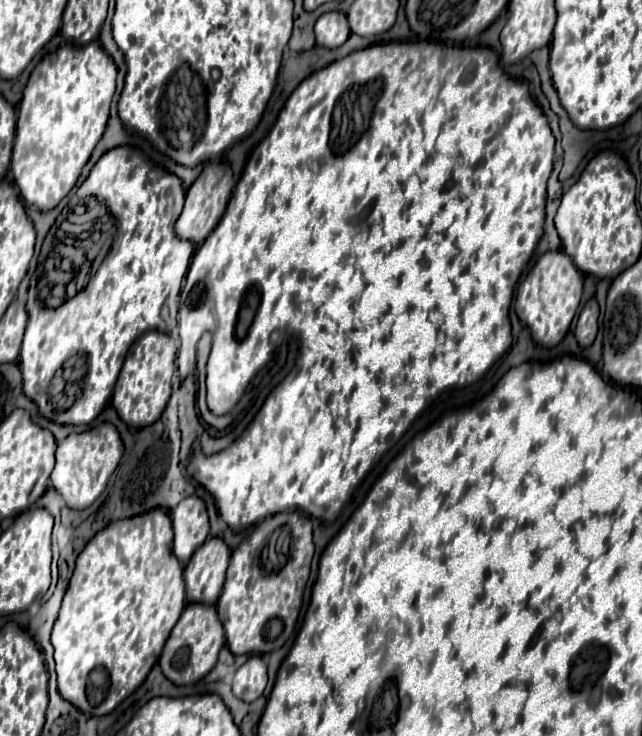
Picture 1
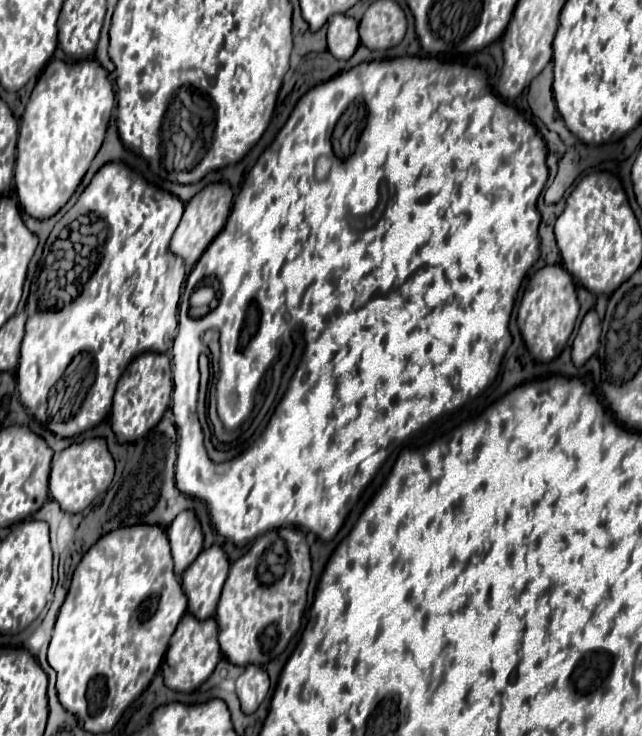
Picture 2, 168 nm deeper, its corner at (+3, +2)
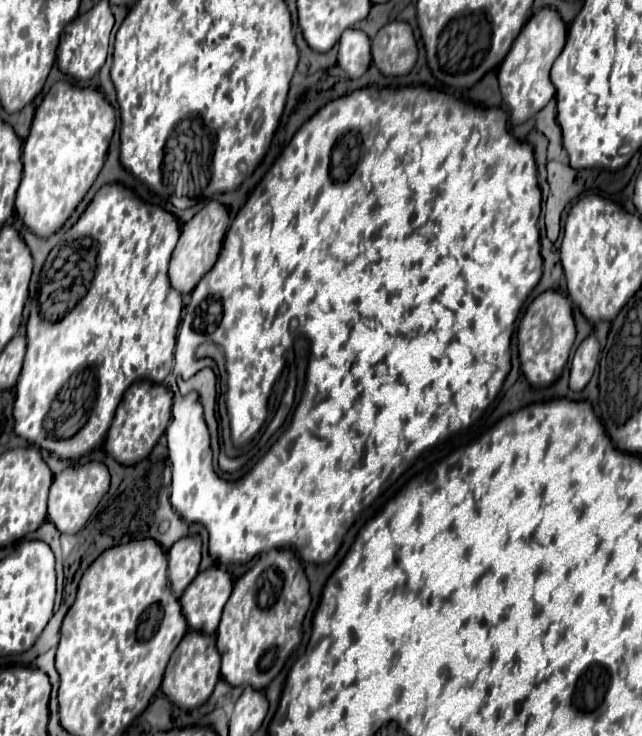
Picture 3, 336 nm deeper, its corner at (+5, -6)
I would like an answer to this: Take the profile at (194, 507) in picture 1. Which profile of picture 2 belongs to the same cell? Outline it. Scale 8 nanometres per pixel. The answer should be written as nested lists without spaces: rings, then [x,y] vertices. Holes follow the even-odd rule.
[[[183,511],[167,527],[167,537],[171,541],[171,551],[175,559],[175,575],[181,575],[201,553],[203,533],[193,511]]]

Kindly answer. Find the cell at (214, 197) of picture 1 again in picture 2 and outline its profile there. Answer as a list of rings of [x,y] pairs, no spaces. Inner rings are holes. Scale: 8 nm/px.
[[[215,183],[215,185],[207,185],[201,193],[197,193],[187,205],[185,205],[185,213],[183,219],[171,239],[169,251],[177,257],[181,257],[185,261],[185,265],[191,269],[197,259],[201,259],[201,255],[205,253],[205,249],[209,247],[209,243],[219,235],[221,227],[225,225],[229,211],[231,211],[231,203],[233,203],[233,191],[227,183]]]

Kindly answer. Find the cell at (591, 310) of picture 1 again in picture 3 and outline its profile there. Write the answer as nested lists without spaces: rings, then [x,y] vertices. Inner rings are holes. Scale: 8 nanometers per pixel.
[[[593,333],[587,339],[583,339],[581,345],[577,347],[575,357],[571,361],[571,377],[569,377],[569,387],[573,391],[581,391],[589,383],[599,361],[599,351],[601,347]]]

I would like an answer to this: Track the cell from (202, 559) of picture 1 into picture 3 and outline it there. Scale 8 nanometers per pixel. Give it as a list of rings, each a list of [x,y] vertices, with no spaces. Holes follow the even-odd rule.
[[[213,565],[201,571],[181,595],[181,609],[193,631],[213,635],[217,631],[223,605],[233,589],[227,569]]]

